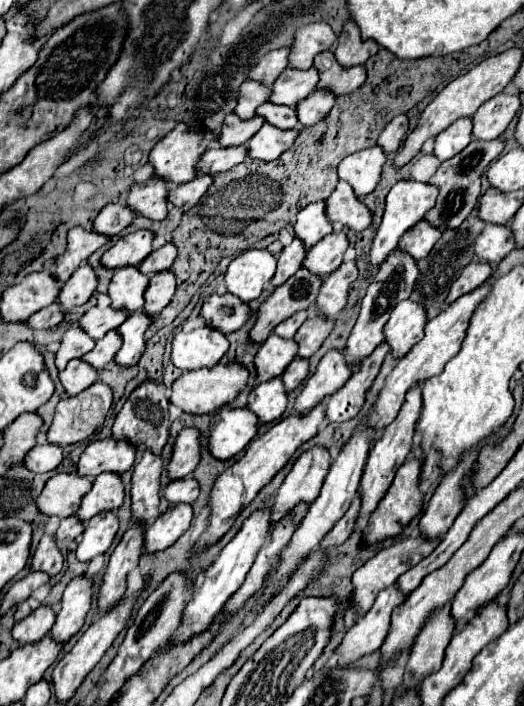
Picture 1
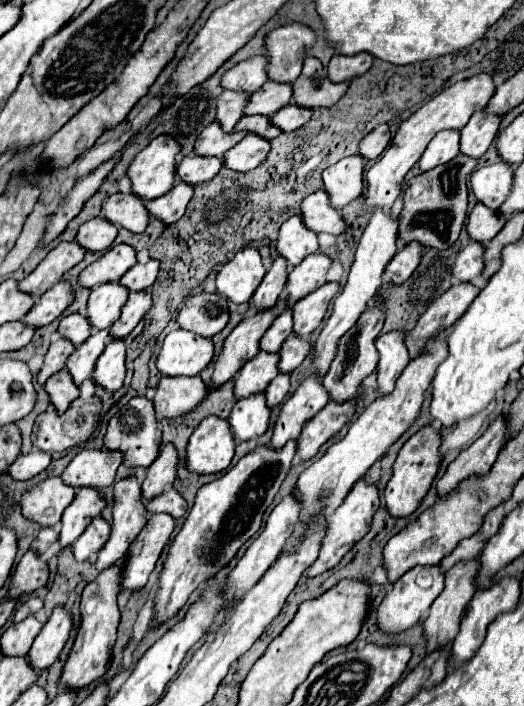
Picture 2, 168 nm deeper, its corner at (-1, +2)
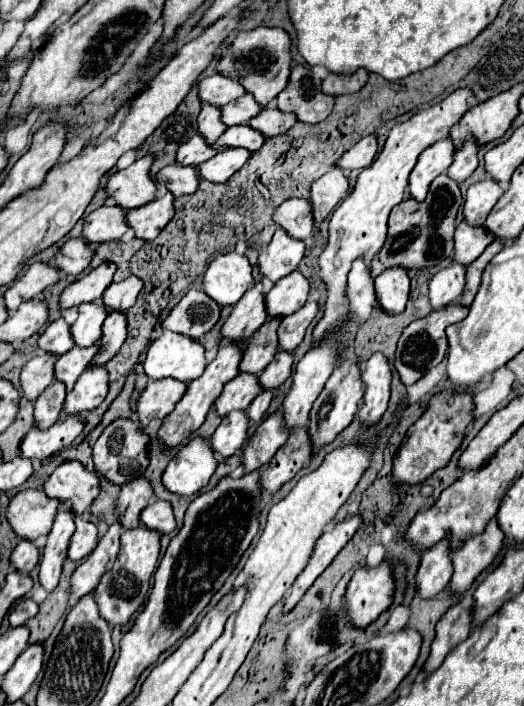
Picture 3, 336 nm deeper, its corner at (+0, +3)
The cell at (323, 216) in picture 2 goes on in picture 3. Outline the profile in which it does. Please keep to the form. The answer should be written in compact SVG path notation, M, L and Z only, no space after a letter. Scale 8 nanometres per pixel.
M288 199L272 215L274 223L282 227L294 239L306 239L314 235L314 219L310 201L306 199Z

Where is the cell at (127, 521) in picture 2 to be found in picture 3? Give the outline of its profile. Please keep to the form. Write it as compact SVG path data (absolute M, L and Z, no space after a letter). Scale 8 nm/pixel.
M114 521L106 535L98 541L98 547L84 559L84 563L78 565L70 579L70 597L74 597L74 601L92 593L96 589L96 583L100 581L100 575L112 569L112 563L120 551L122 531L124 527Z

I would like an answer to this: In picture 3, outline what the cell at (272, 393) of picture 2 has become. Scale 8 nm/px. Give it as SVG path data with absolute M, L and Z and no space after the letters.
M262 391L262 393L250 403L250 407L248 407L248 411L246 411L248 419L250 419L252 423L260 423L260 419L262 419L262 415L266 413L270 401L272 401L272 391Z

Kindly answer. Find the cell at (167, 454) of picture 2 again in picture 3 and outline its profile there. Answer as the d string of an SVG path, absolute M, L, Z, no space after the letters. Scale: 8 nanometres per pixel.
M144 477L120 489L120 495L116 499L116 519L124 529L134 529L140 525L138 519L140 511L148 505L150 497L152 497L152 487Z

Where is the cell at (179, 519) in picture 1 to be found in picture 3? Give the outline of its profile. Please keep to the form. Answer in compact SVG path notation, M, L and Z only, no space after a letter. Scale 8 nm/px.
M138 527L134 531L124 531L120 535L120 553L114 561L112 575L102 575L98 587L94 589L94 597L100 609L100 615L110 625L126 625L146 603L150 577L156 569L160 555L160 535L154 531L146 531L146 527Z

